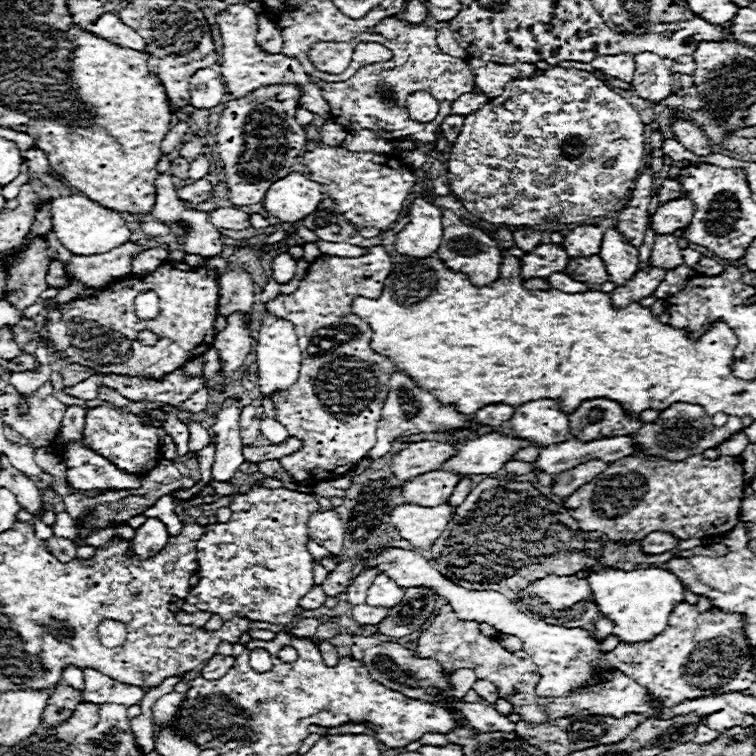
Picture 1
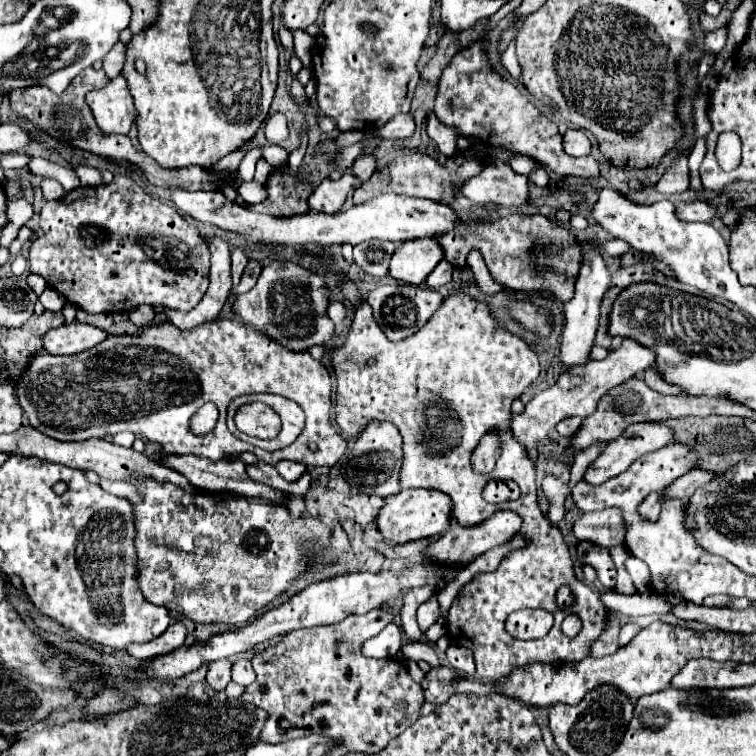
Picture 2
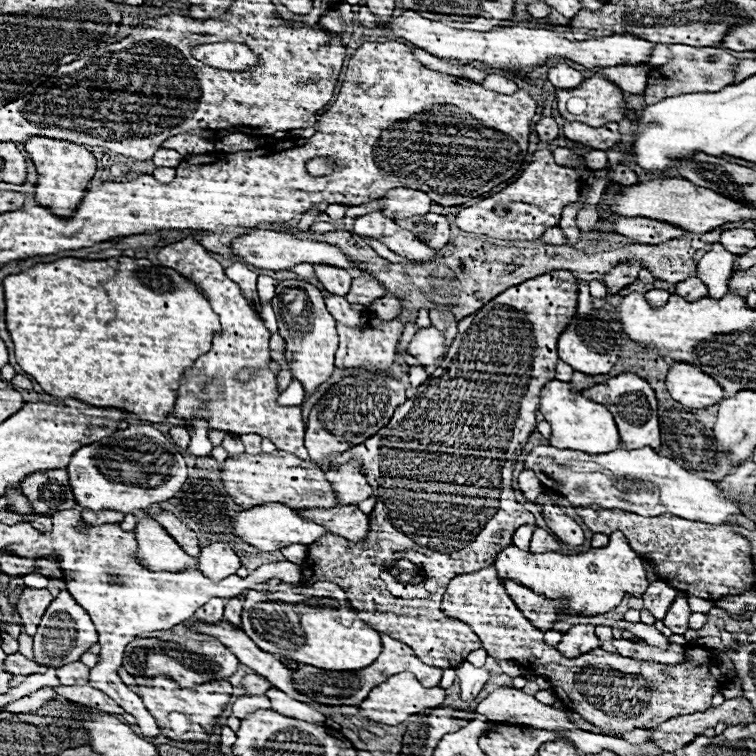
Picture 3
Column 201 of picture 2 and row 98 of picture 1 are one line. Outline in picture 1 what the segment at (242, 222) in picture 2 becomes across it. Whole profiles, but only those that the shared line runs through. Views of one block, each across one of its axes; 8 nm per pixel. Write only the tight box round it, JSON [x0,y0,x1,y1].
[190,68,224,108]

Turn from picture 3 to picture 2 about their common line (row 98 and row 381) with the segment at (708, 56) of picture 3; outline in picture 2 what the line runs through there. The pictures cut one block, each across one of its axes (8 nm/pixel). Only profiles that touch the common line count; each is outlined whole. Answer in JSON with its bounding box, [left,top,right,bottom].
[644,368,678,394]

